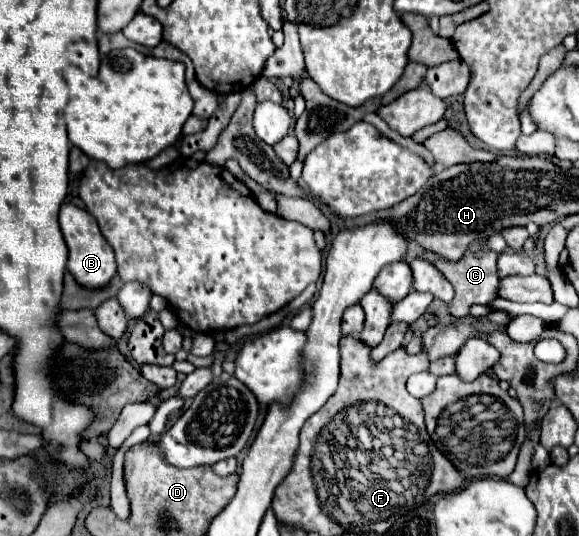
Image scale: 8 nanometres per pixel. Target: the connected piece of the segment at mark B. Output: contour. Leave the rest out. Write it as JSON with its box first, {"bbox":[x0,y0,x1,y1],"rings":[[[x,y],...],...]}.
{"bbox":[60,204,116,290],"rings":[[[64,204],[60,208],[60,228],[70,250],[68,270],[74,276],[74,280],[84,288],[92,288],[92,290],[106,288],[110,280],[116,276],[116,260],[114,260],[114,250],[102,236],[96,220],[86,210],[74,204]]]}

